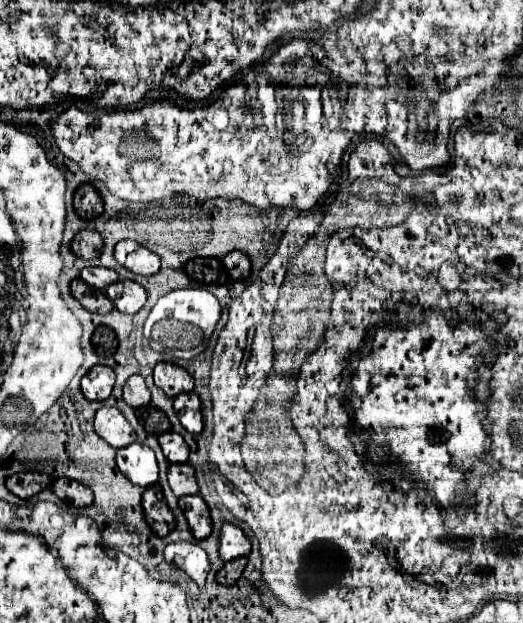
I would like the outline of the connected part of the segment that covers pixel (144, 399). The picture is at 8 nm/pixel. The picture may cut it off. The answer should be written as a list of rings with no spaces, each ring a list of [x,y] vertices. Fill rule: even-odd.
[[[132,375],[124,385],[124,401],[130,407],[144,407],[150,403],[150,389],[144,383],[142,375]]]

